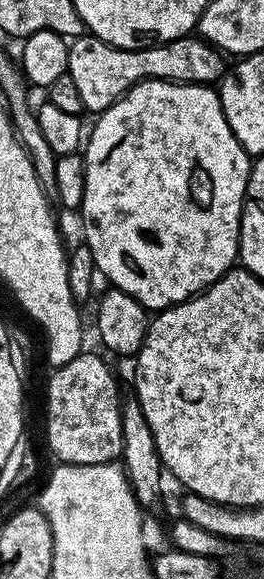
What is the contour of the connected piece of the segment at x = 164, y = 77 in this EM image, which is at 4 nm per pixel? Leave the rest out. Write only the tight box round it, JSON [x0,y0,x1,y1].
[67,35,226,115]

